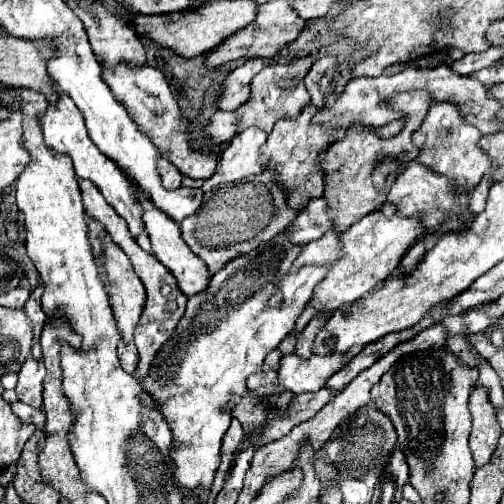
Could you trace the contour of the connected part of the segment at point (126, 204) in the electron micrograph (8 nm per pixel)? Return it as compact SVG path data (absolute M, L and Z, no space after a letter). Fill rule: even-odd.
M60 93L60 99L56 105L50 105L40 121L42 129L44 129L44 141L48 147L54 147L60 153L70 155L72 163L74 163L74 171L80 179L88 179L92 181L98 191L104 195L104 199L108 201L110 207L114 207L114 211L128 223L128 231L132 233L132 237L138 237L144 231L144 221L142 221L142 205L136 199L134 187L132 183L126 179L126 175L116 167L114 161L110 161L106 155L102 155L98 151L98 147L92 143L92 139L86 133L86 125L84 125L84 117L78 111L76 103L66 95Z

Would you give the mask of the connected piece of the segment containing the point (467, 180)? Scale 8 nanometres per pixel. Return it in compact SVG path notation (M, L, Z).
M434 101L422 125L418 127L418 131L414 131L414 145L420 149L418 161L422 165L450 177L450 181L458 185L458 189L470 191L480 183L482 175L490 169L490 157L478 145L480 137L482 133L474 125L466 123L458 105L454 105L452 101Z

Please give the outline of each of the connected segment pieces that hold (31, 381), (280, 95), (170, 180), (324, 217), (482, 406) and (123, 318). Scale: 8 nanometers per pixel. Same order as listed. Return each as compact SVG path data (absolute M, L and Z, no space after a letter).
M26 357L20 369L16 393L22 403L28 403L32 407L42 407L42 381L46 377L46 367L42 359Z
M294 59L290 61L288 65L266 65L254 79L252 79L252 95L248 99L246 105L238 107L238 131L250 127L250 125L256 125L256 127L262 127L266 133L272 131L272 125L278 121L278 119L284 119L284 117L292 117L292 115L298 115L302 111L302 107L306 105L306 101L310 101L310 95L304 87L304 75L306 71L310 69L310 59Z
M158 159L158 169L160 169L160 175L162 175L162 183L168 187L168 189L176 189L176 187L180 187L180 181L182 181L182 175L180 175L180 171L172 165L172 163L168 163L166 159Z
M326 197L310 199L308 207L300 211L300 215L286 227L290 239L294 243L310 243L322 237L326 231L332 229L332 221L328 217L328 203Z
M478 385L470 395L470 413L472 413L472 431L470 431L470 449L474 455L474 465L482 467L490 461L498 445L502 429L496 421L496 409L488 399L488 387Z
M106 243L106 291L110 295L110 307L114 311L114 317L118 321L118 329L122 333L124 343L132 343L134 341L134 327L142 315L142 307L144 307L144 299L146 299L146 289L142 287L142 281L138 279L138 275L134 275L134 269L130 267L130 261L126 255L122 255L124 251L120 247L116 247L114 243Z

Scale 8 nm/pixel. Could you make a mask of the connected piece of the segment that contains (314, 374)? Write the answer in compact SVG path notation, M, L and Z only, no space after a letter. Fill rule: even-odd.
M298 353L284 355L280 359L278 379L284 389L294 393L318 391L326 385L330 375L346 367L348 355L346 353L330 353L330 355L310 355L302 359Z

